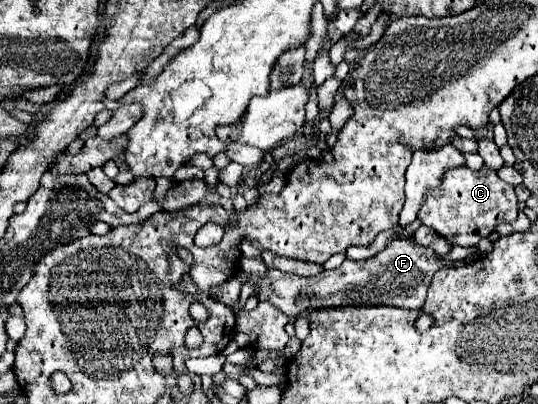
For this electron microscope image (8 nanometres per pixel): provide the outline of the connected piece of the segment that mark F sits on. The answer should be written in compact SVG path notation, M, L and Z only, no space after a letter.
M394 241L384 251L374 255L368 261L350 261L344 263L334 271L324 271L316 277L298 277L288 275L272 269L266 279L260 279L260 293L262 301L270 301L290 319L304 315L306 311L318 311L326 307L360 307L360 305L394 305L406 309L422 309L426 299L426 289L430 285L432 275L450 263L440 261L440 257L414 241Z

